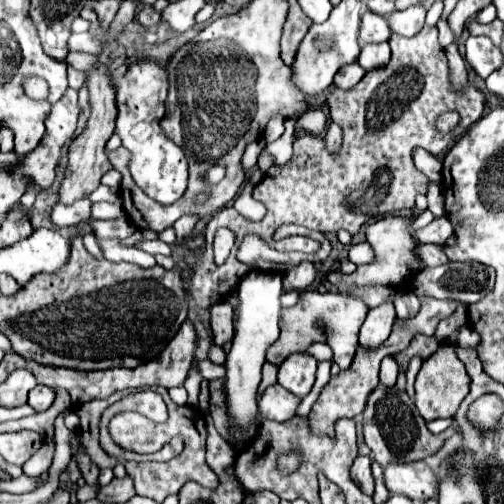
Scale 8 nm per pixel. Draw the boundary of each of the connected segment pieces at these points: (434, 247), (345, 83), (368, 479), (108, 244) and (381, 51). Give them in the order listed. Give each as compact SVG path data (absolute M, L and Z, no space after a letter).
M419 244L417 254L423 262L423 266L441 266L449 258L445 258L445 250L441 250L443 244Z
M353 62L353 64L349 64L349 66L343 66L343 68L337 72L335 86L337 86L337 88L343 88L343 90L349 90L349 88L353 88L363 76L365 76L365 70L363 70L357 62Z
M357 456L353 466L351 466L351 478L353 482L357 482L357 486L365 492L365 494L373 494L373 476L371 476L371 458L369 456Z
M97 238L97 242L103 252L103 258L107 258L109 262L131 262L141 268L151 268L155 264L155 258L151 254L147 254L135 246L123 246L121 240Z
M383 42L383 44L365 44L361 48L361 54L359 54L357 62L365 70L375 70L375 68L385 66L389 62L389 56L391 56L391 50L389 50L387 42Z

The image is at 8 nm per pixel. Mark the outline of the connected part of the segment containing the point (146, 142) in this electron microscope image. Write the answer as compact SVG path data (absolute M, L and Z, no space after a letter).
M143 58L131 62L123 78L113 78L115 102L117 102L117 120L115 134L121 138L123 146L131 152L129 170L133 180L145 194L159 204L177 202L187 188L187 158L179 146L175 146L165 132L161 130L161 116L165 116L165 98L169 80L165 68L153 58Z

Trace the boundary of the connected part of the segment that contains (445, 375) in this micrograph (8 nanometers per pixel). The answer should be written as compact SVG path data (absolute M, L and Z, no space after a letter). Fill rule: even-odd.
M455 342L441 344L439 350L433 352L433 356L423 360L423 366L417 374L415 406L425 420L453 418L453 414L457 414L457 410L459 410L459 404L469 394L469 386L471 386L471 382L469 382L465 364L457 358L457 344Z

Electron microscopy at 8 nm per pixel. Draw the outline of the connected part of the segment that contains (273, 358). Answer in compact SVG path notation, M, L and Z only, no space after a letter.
M307 290L301 294L299 302L293 308L281 310L281 336L279 340L267 350L267 360L271 364L281 364L289 354L305 352L313 342L327 342L333 348L333 358L339 364L341 370L347 370L351 364L351 358L357 350L357 336L359 328L367 316L367 306L361 300L351 300L341 294L331 292L317 292Z

